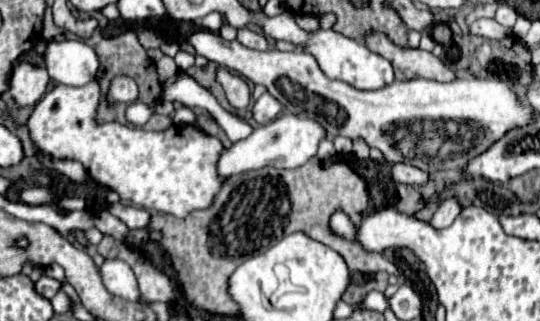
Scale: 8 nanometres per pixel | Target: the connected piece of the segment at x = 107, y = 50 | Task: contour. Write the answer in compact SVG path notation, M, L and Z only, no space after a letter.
M96 30L92 38L86 40L86 44L90 44L96 54L100 56L100 72L98 72L98 82L100 82L100 88L102 88L102 106L104 106L104 98L106 98L106 88L108 88L108 82L114 78L114 76L130 76L134 78L134 82L138 84L140 88L140 96L138 100L144 102L144 104L156 104L160 100L160 94L162 94L162 88L160 88L160 82L158 82L158 74L156 74L156 68L152 64L152 60L148 58L146 50L140 46L138 38L134 32L124 32L120 36L114 36L114 38L106 38L102 34L102 30Z

